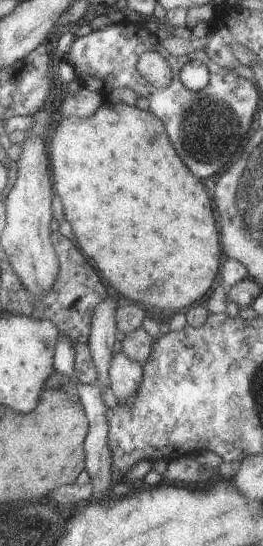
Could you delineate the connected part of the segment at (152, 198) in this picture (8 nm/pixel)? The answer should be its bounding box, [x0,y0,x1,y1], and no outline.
[47,100,223,311]

